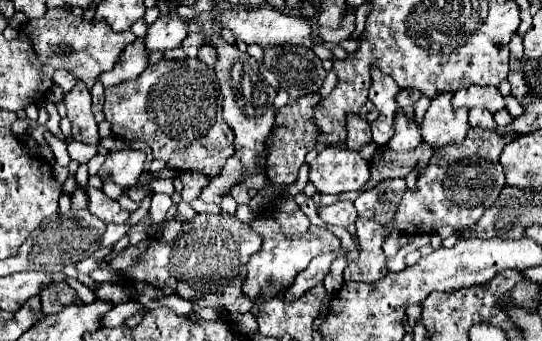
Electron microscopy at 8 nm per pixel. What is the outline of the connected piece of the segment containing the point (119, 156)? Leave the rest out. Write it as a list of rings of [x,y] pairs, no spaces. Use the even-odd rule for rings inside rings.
[[[118,150],[110,152],[98,176],[102,182],[114,182],[118,186],[134,186],[138,176],[144,172],[146,154],[140,150]]]

